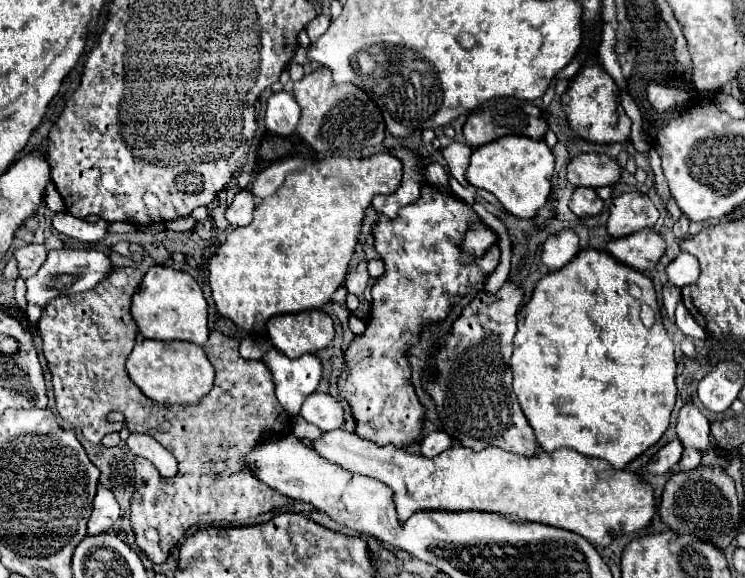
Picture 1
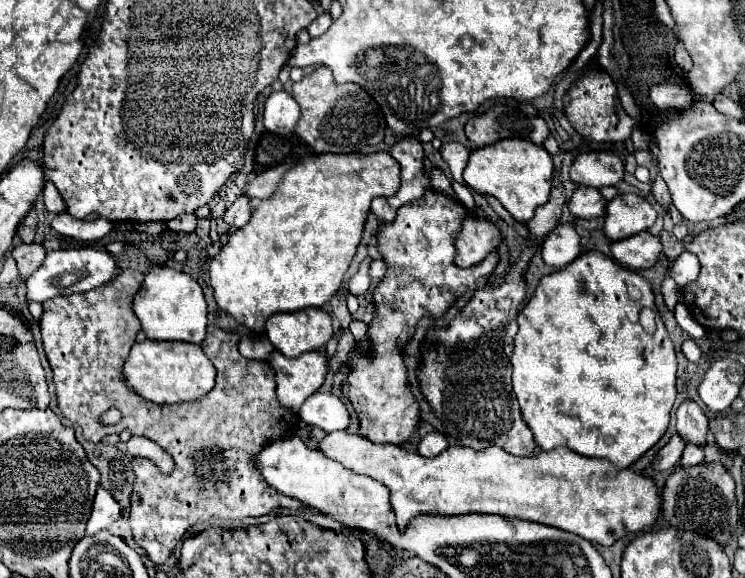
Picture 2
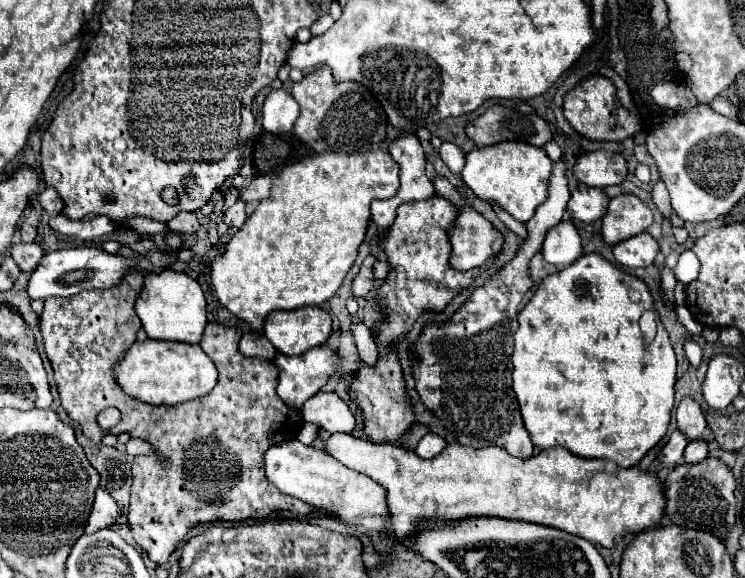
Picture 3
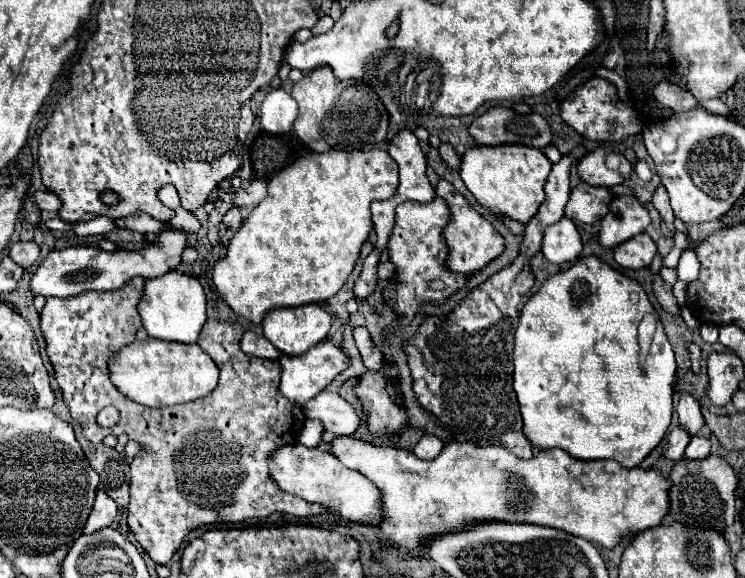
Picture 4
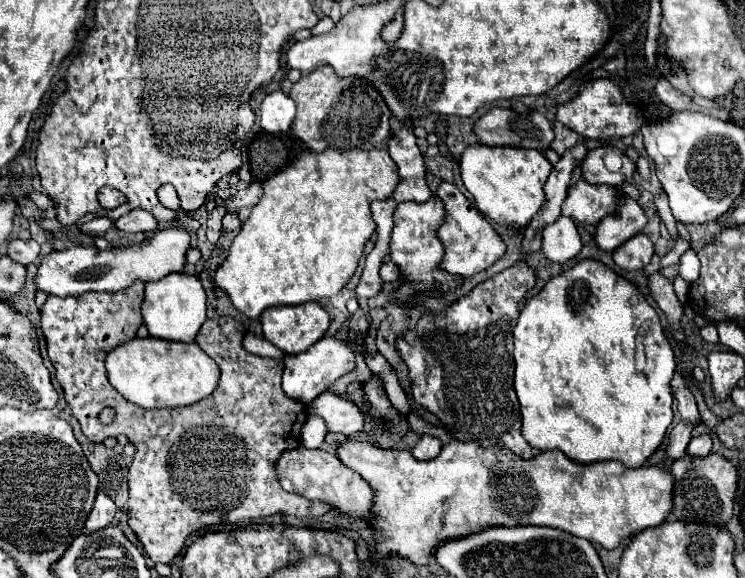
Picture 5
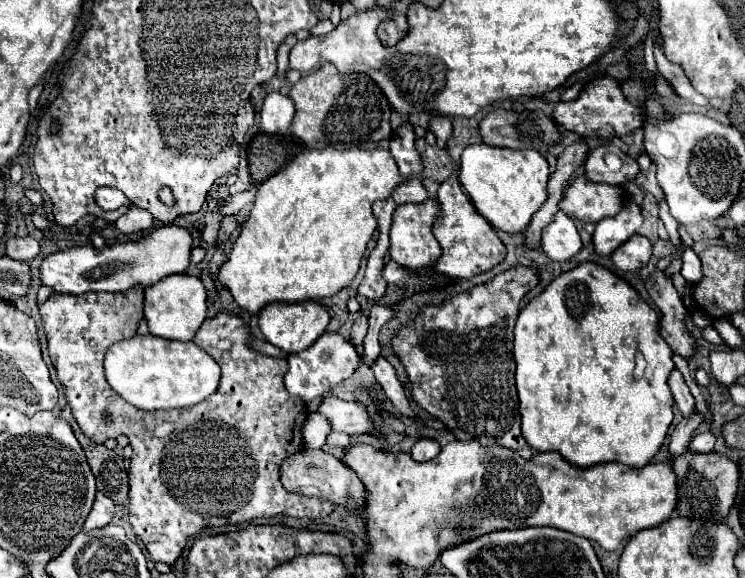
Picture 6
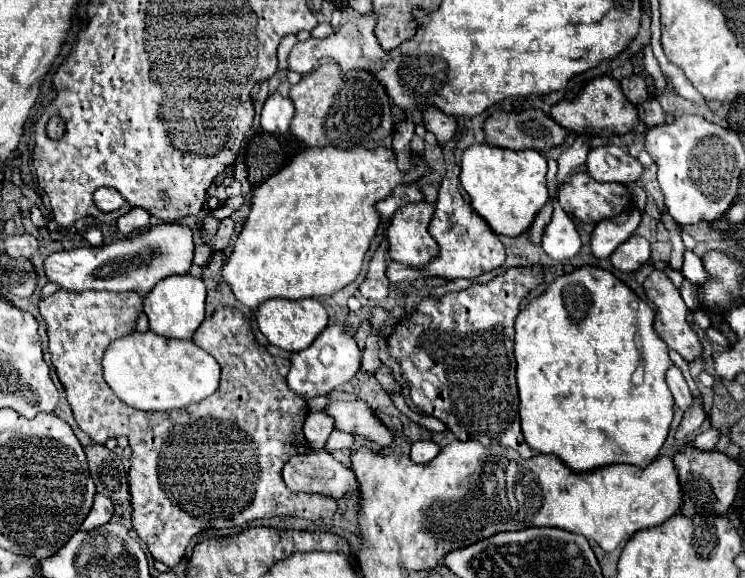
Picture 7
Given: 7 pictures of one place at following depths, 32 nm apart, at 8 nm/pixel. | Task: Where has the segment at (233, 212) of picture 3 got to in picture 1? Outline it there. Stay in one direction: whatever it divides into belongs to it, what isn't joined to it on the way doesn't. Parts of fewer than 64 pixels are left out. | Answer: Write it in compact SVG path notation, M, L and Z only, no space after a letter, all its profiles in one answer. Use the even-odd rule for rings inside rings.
M240 190L234 196L234 200L232 200L232 204L230 204L228 212L226 212L226 218L234 226L246 226L246 224L252 222L252 212L254 212L254 196L252 196L252 192L250 190Z

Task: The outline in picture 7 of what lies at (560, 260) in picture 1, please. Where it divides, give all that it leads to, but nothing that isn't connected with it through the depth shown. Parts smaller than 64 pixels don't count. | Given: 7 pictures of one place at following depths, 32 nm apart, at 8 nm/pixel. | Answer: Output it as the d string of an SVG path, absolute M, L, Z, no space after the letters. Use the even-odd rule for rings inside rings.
M554 204L552 222L544 228L544 234L542 234L544 252L556 262L564 262L564 260L574 258L580 246L582 244L580 244L580 236L576 232L574 222L560 208L560 204Z

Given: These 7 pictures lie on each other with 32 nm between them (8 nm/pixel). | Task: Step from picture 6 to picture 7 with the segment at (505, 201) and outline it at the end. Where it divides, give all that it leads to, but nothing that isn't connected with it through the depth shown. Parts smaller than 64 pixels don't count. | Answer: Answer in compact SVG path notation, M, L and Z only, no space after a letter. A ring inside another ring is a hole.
M472 144L462 154L460 182L470 196L472 208L496 234L518 236L526 232L536 212L548 200L546 158L536 150L504 150L490 144Z

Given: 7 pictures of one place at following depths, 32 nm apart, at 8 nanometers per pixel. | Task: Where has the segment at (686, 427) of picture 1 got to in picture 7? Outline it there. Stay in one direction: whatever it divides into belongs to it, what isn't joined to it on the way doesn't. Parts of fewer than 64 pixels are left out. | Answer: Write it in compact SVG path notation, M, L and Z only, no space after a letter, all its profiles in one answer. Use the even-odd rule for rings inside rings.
M676 366L670 368L670 372L668 372L668 376L666 376L666 382L668 382L668 388L670 388L670 392L672 392L678 408L680 408L682 412L686 412L686 410L692 406L694 396L692 396L692 392L690 392L690 388L688 388L682 372L680 372Z

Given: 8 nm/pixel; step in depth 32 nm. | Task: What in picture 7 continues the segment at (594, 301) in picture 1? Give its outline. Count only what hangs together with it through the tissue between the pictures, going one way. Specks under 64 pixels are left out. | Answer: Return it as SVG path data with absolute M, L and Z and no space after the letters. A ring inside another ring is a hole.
M580 266L570 274L562 274L558 276L544 294L540 294L538 298L534 298L520 314L516 320L516 338L514 338L514 356L518 362L518 370L516 370L516 380L518 380L518 392L520 392L520 418L522 418L522 434L528 442L528 446L532 450L538 450L542 454L556 454L560 456L560 460L564 460L564 464L568 464L570 468L576 468L576 472L588 472L588 468L598 468L600 464L632 464L632 466L646 466L648 462L652 462L656 458L656 454L660 452L668 430L670 430L670 422L672 422L672 410L674 410L674 400L672 394L668 390L666 384L666 372L674 366L670 356L668 356L668 346L664 344L664 340L656 334L654 330L654 310L642 302L622 280L618 280L612 272L598 268L598 266Z

